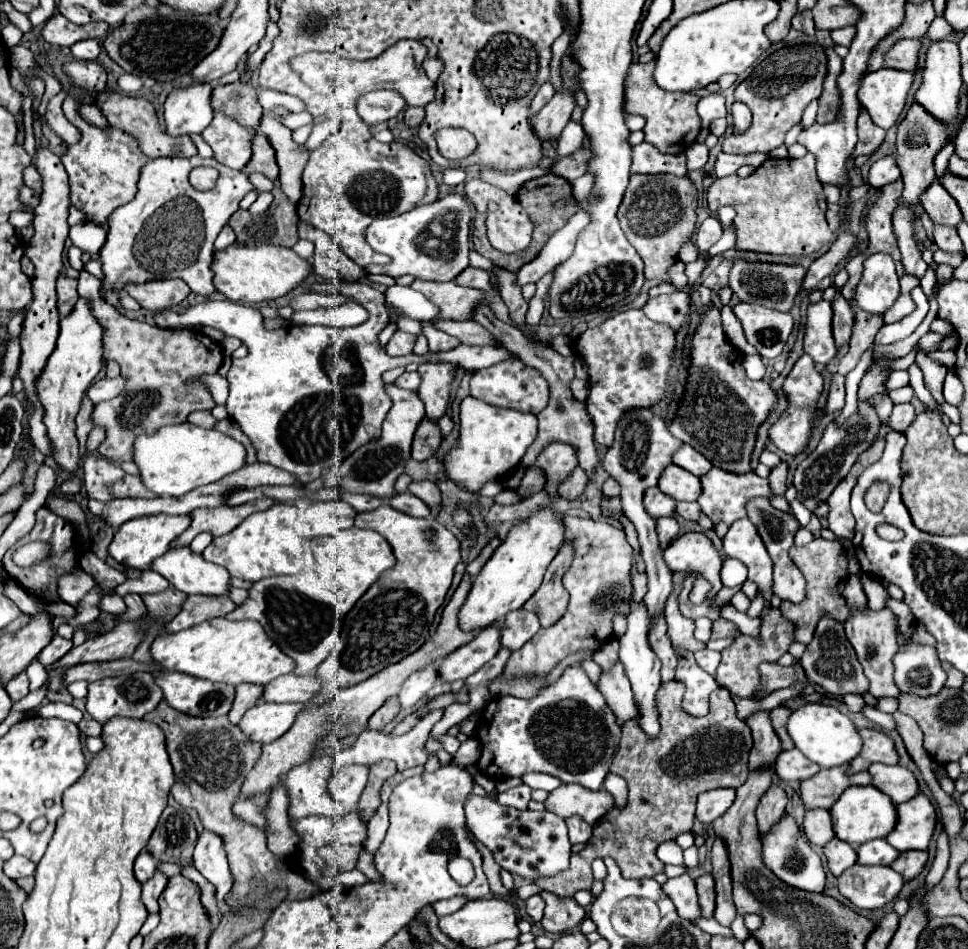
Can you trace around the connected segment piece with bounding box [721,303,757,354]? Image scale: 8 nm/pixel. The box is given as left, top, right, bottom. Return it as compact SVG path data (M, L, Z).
M723 303L723 307L721 308L721 318L727 338L733 342L739 350L743 350L745 354L757 354L757 350L755 350L751 344L745 342L741 323L735 318L735 314L733 314L733 310L729 308L728 303Z

